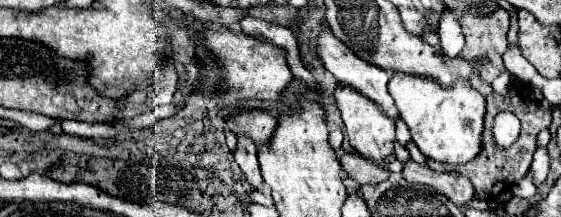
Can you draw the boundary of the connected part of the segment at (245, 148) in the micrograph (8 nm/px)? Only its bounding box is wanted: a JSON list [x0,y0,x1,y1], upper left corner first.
[234,137,262,189]

